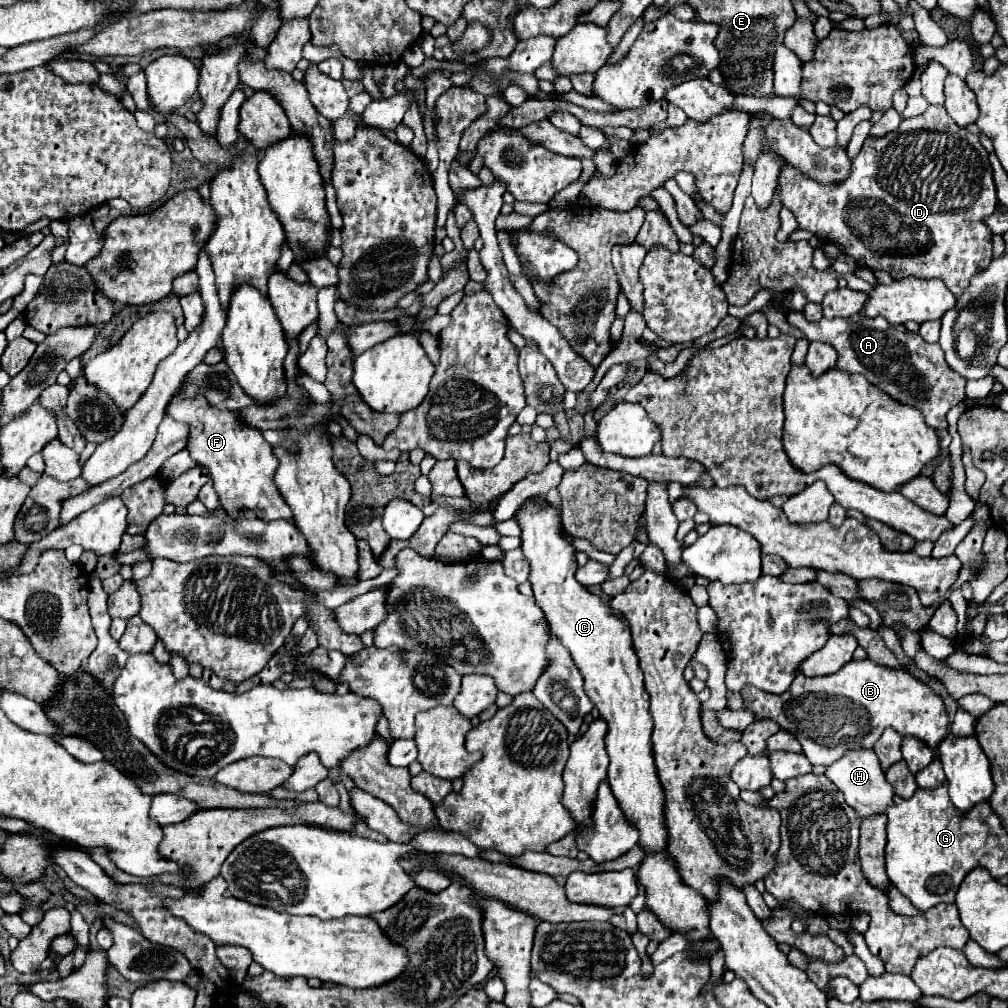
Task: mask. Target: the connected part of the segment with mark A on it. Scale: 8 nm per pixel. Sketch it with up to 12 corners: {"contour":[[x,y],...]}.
{"contour":[[861,314],[787,322],[935,430],[965,398],[941,346]]}

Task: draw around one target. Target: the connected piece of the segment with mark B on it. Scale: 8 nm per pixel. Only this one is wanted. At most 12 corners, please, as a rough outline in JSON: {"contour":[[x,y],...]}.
{"contour":[[905,668],[797,670],[785,694],[745,686],[809,762],[873,748],[889,726],[935,748],[943,700]]}

